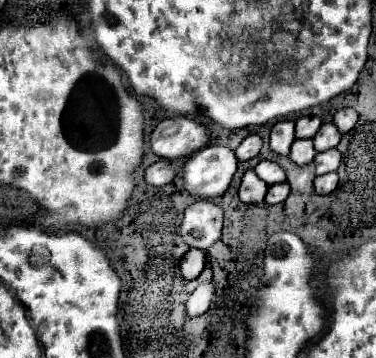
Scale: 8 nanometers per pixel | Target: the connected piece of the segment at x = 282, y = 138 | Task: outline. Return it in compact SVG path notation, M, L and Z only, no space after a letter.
M280 120L280 122L276 122L272 126L272 132L270 132L270 148L276 154L288 156L290 146L292 146L294 140L296 140L296 136L294 136L294 122L292 120Z

